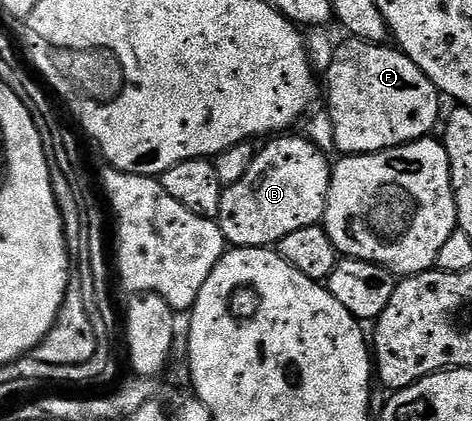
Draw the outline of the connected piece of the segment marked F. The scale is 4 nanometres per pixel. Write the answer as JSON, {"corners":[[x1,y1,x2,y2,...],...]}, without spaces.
{"corners":[[353,37,345,41,347,43,339,42,335,46,332,61,324,69,327,91,325,110,332,121,335,148,342,155,370,155,374,151,387,151,390,147,427,138,433,132,430,130,440,123,437,85,404,52,393,46,365,43]]}

